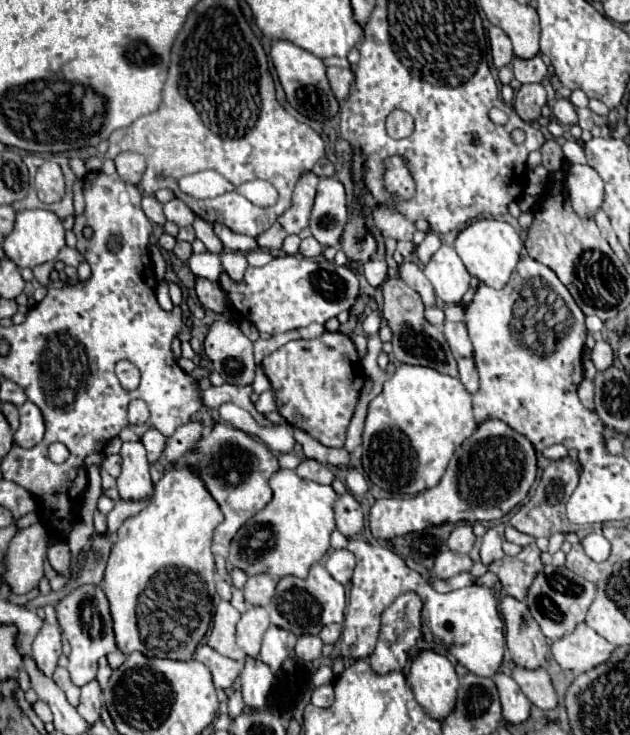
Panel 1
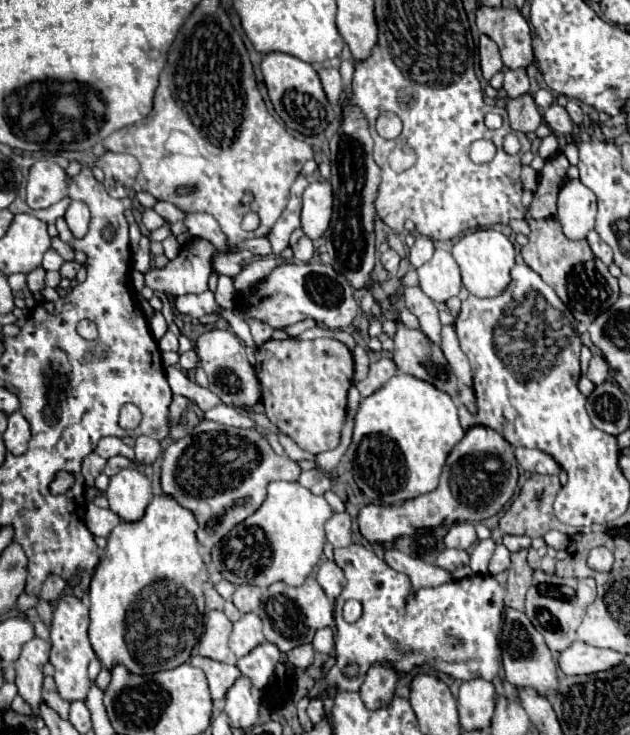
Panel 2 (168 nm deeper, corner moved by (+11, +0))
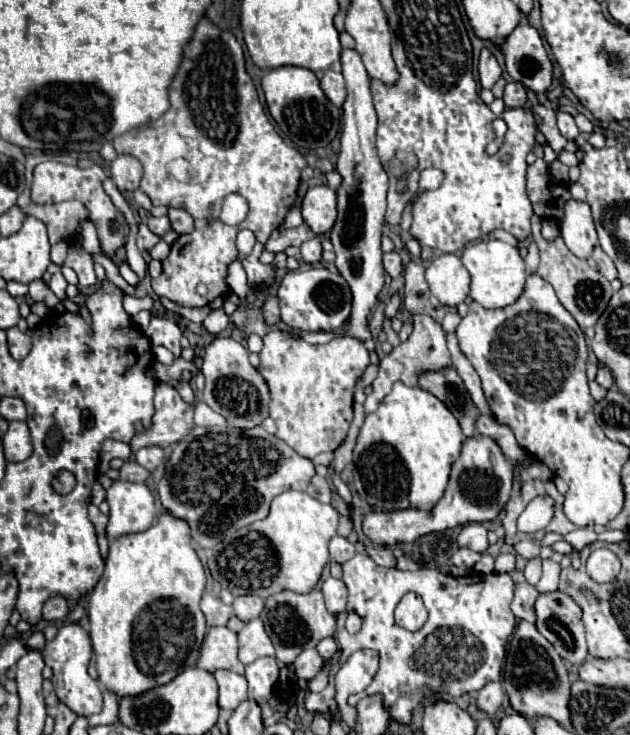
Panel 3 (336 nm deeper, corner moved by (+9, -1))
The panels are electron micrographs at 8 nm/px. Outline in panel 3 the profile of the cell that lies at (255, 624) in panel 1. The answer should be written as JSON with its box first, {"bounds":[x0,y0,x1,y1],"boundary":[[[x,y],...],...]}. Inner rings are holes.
{"bounds":[239,618,275,664],"boundary":[[[253,618],[245,622],[245,628],[239,632],[239,660],[243,664],[251,664],[261,656],[275,656],[275,648],[263,628],[261,618]]]}

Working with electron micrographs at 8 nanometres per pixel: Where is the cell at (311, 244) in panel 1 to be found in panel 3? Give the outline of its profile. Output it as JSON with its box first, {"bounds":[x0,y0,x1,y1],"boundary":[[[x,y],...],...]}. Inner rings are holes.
{"bounds":[301,238,321,264],"boundary":[[[311,238],[301,244],[301,258],[307,264],[319,264],[321,262],[321,242],[319,238]]]}

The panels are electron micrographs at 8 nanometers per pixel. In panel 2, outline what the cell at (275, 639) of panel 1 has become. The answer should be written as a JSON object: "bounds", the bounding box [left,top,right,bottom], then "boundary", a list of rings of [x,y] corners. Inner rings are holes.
{"bounds":[237,641,281,689],"boundary":[[[265,641],[263,645],[255,647],[249,655],[241,657],[237,661],[237,667],[247,679],[251,679],[251,683],[257,689],[263,689],[273,677],[275,665],[279,663],[279,659],[281,659],[281,651],[273,643]]]}

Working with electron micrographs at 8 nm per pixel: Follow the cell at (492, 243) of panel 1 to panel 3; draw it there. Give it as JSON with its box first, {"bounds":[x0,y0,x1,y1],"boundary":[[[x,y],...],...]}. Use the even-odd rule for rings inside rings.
{"bounds":[461,240,525,308],"boundary":[[[489,240],[489,242],[475,242],[463,248],[461,254],[463,266],[471,274],[471,298],[479,302],[483,308],[503,308],[509,306],[519,298],[525,286],[525,264],[519,250],[503,240]]]}

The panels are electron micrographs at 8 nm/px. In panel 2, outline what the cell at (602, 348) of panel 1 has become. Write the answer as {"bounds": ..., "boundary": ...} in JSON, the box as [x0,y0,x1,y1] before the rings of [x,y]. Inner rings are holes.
{"bounds":[587,355,609,385],"boundary":[[[593,355],[591,365],[589,365],[589,371],[587,371],[587,377],[589,377],[595,385],[601,385],[601,383],[605,383],[605,381],[609,379],[609,367],[607,367],[607,363],[605,363],[603,357]]]}

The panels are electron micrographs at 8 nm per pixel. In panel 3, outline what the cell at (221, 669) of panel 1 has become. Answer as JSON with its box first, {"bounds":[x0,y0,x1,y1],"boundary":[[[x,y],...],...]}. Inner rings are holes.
{"bounds":[213,670,247,710],"boundary":[[[215,670],[213,672],[219,684],[219,708],[233,710],[239,702],[247,700],[247,680],[241,674],[231,670]]]}

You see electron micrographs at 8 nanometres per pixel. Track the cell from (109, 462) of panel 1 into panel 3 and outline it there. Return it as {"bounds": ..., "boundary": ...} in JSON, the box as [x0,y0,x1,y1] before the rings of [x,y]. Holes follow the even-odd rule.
{"bounds":[119,460,149,482],"boundary":[[[127,460],[119,470],[119,478],[129,480],[129,482],[145,482],[147,476],[149,476],[149,472],[133,460]]]}

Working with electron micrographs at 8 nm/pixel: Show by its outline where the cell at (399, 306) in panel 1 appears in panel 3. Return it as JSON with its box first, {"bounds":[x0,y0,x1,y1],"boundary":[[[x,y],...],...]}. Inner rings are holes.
{"bounds":[417,366,479,436],"boundary":[[[453,366],[421,372],[417,384],[419,384],[419,388],[437,396],[453,412],[453,416],[459,420],[465,436],[475,434],[475,420],[479,416],[479,410],[471,402],[467,388],[463,386],[463,380],[459,378],[459,374]]]}

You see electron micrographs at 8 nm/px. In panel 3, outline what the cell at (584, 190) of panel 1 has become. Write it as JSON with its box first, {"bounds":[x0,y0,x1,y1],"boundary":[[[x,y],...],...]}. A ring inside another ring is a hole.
{"bounds":[559,198,597,258],"boundary":[[[569,198],[565,202],[565,216],[559,224],[561,224],[561,236],[567,248],[575,256],[587,258],[593,246],[597,244],[597,232],[593,226],[591,206],[587,202]]]}

